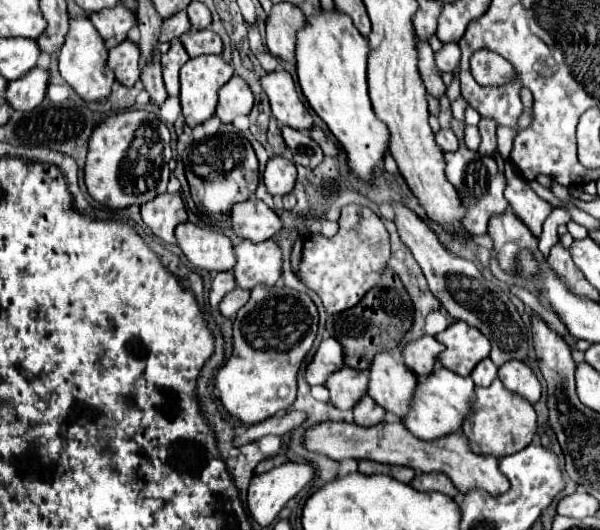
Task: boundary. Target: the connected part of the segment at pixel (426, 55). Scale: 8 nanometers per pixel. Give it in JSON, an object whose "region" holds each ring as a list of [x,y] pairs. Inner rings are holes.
{"region":[[[414,36],[414,40],[416,40],[416,46],[418,46],[418,72],[422,76],[422,82],[424,82],[426,90],[434,98],[438,98],[440,94],[446,92],[446,86],[444,86],[444,82],[440,78],[438,66],[434,64],[434,52],[432,52],[428,42],[420,40],[418,36]]]}

